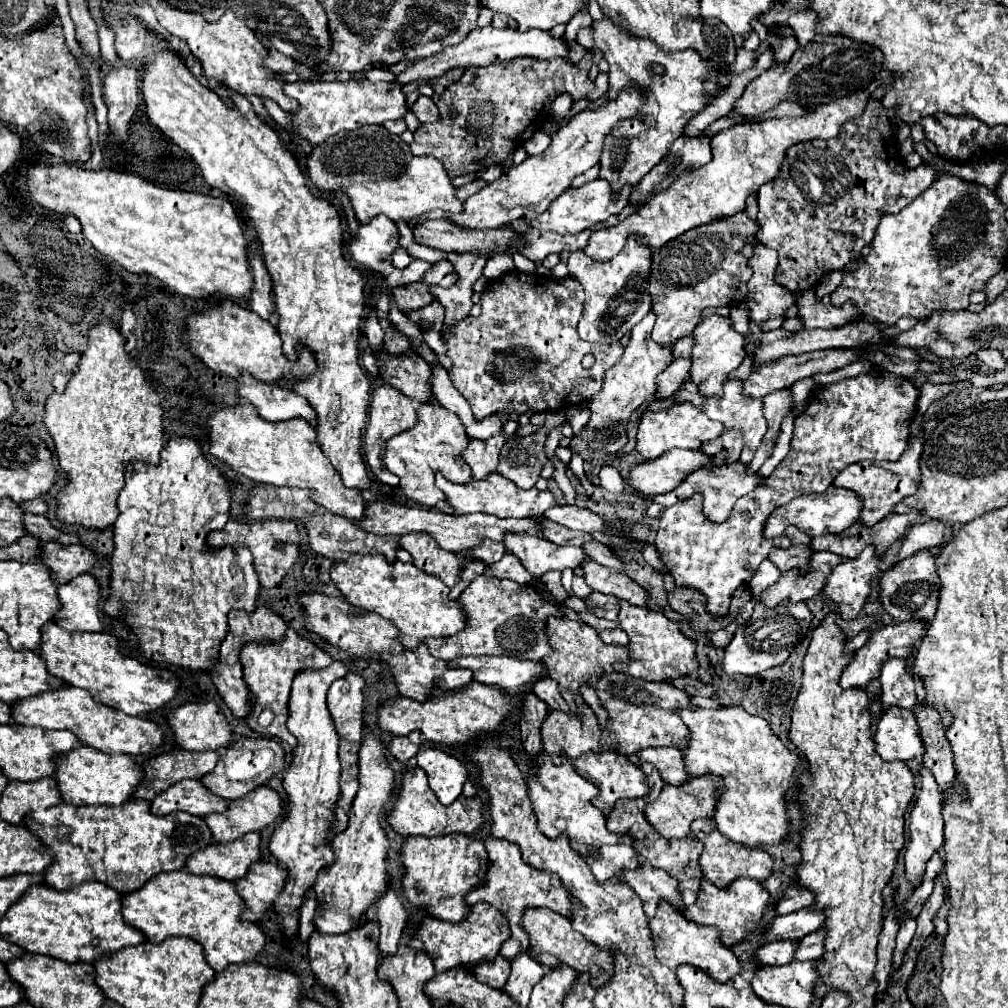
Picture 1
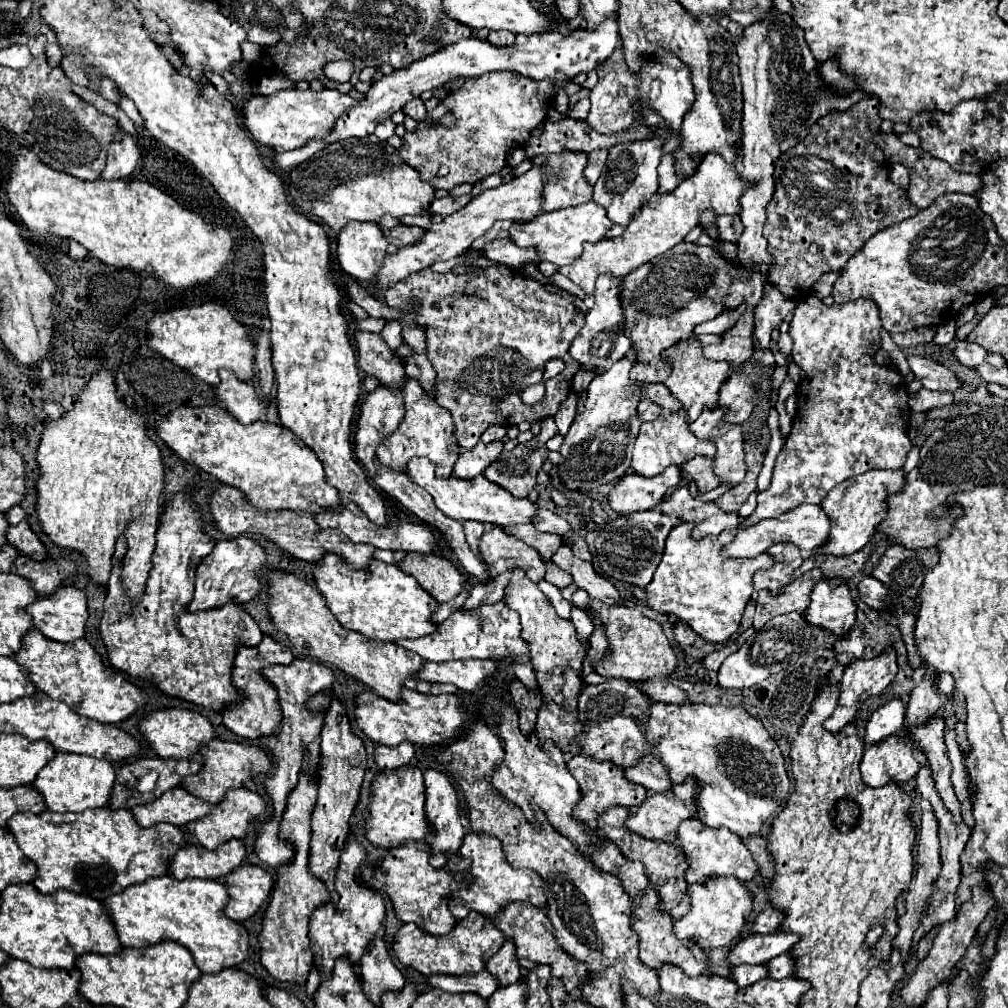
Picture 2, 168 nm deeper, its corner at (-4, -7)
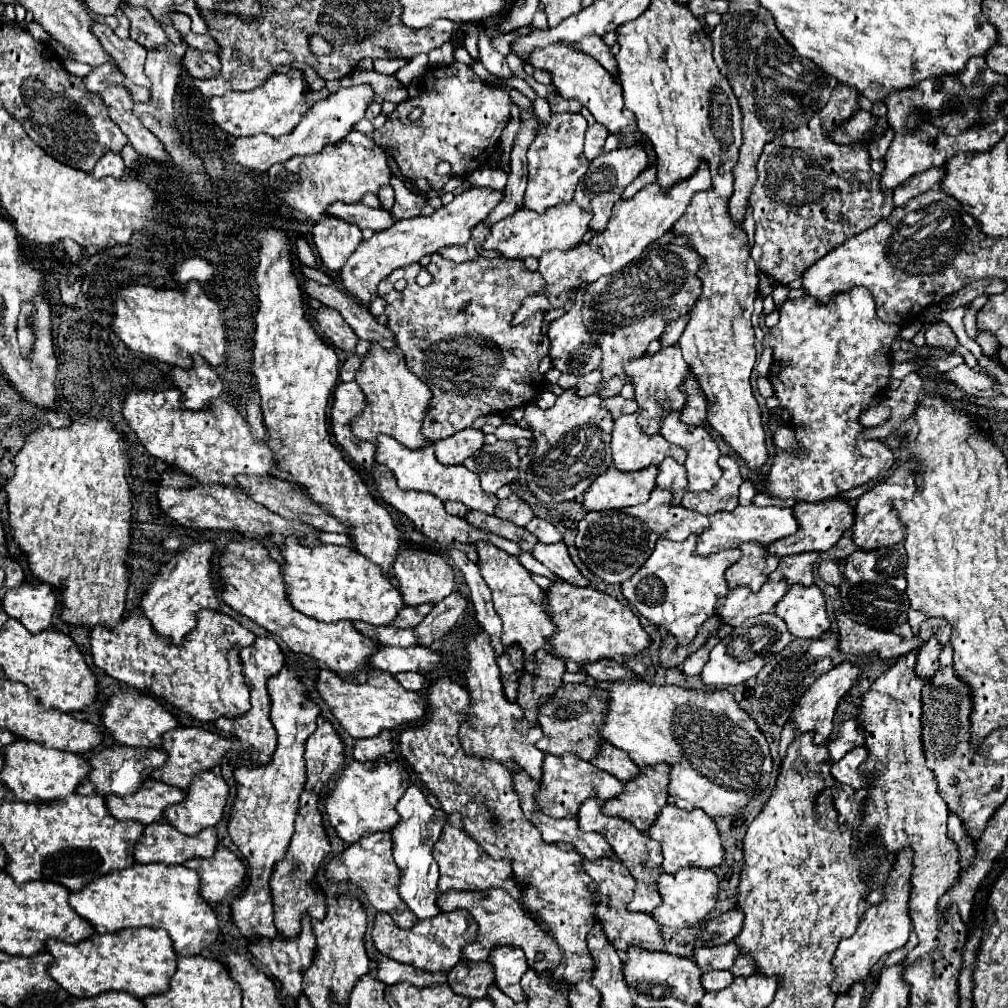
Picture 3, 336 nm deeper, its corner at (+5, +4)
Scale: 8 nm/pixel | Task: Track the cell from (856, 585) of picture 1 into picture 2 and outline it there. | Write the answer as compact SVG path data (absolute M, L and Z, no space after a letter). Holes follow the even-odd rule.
M819 580L811 590L811 604L803 612L803 618L813 628L829 630L835 636L845 636L855 624L855 612L857 606L847 584L833 588L827 580Z

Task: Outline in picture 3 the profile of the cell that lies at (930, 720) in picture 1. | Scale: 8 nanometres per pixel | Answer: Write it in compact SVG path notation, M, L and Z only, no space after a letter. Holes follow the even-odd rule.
M932 637L924 647L918 651L918 661L916 661L916 675L922 679L932 679L934 673L940 669L938 665L938 655L942 647L936 637Z

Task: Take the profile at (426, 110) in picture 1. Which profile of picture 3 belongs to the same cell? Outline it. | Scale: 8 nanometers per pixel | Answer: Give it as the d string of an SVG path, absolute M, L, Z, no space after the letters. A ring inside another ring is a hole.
M354 69L350 75L346 75L342 79L342 85L344 87L350 87L350 85L358 85L358 83L370 83L374 85L374 91L376 95L382 99L382 101L392 101L392 103L402 103L408 99L408 89L394 77L394 75L380 75L376 71L360 71L360 69Z

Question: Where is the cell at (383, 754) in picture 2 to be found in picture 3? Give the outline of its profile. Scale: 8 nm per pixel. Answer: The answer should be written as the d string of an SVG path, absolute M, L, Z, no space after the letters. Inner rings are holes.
M382 731L382 735L370 739L356 739L354 743L354 759L356 761L374 761L394 749L394 739L390 731Z

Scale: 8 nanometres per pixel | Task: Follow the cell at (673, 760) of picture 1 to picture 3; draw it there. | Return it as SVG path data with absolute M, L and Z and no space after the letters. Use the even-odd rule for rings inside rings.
M610 743L602 745L600 755L594 757L592 763L594 763L598 769L608 771L610 775L618 777L620 781L634 779L634 777L640 773L640 767L626 755L626 751L618 749L618 747L612 747Z

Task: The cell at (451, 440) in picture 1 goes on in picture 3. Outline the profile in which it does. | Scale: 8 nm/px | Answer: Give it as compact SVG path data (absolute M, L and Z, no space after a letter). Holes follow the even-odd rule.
M374 343L370 353L362 361L362 367L356 375L356 383L368 397L366 409L352 423L352 431L358 439L376 443L376 437L384 433L394 437L408 449L422 449L428 445L428 439L422 435L422 423L428 415L432 393L426 383L422 383L412 371L406 369L406 359L402 351L388 351Z

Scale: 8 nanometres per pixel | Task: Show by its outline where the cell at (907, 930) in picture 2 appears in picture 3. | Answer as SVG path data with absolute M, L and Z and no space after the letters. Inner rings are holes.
M906 847L902 851L902 855L896 857L896 863L894 863L894 871L890 873L890 879L888 879L888 885L884 887L884 891L888 893L888 899L884 903L878 903L878 905L872 905L870 909L866 909L864 917L862 917L862 923L858 925L856 933L848 939L842 939L838 949L836 949L836 955L834 955L834 967L836 967L836 979L834 979L834 991L836 993L842 993L846 991L846 987L850 987L850 983L856 983L856 981L864 981L870 973L870 969L880 961L884 959L890 951L906 945L908 941L908 935L910 935L910 929L912 929L912 919L910 919L910 877L912 877L912 865L914 861L914 851L912 847Z

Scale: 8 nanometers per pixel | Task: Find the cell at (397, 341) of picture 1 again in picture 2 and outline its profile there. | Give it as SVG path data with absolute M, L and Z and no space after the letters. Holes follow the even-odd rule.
M387 320L383 330L381 330L381 336L389 344L389 348L393 348L393 350L403 344L403 340L401 340L401 324L397 320Z

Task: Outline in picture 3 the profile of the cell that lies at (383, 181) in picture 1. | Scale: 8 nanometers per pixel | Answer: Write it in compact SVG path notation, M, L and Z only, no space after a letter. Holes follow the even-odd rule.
M350 131L350 135L334 145L326 145L322 153L308 157L292 157L282 165L268 169L270 185L278 197L290 207L298 209L306 217L320 221L326 217L326 209L336 203L358 203L366 193L378 193L380 187L390 185L394 173L388 167L388 153L378 147L368 135Z

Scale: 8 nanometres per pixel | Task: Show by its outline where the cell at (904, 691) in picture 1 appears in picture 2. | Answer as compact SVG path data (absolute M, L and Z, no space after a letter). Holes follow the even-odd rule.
M899 698L889 700L887 704L879 706L867 720L865 726L865 738L863 742L867 746L885 740L891 734L897 734L903 728L903 718L905 718L905 704Z

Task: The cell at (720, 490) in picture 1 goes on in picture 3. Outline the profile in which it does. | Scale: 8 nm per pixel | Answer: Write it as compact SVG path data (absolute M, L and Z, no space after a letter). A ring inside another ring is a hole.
M656 487L650 499L638 507L624 507L614 511L590 511L578 523L576 549L586 567L606 583L622 583L642 567L650 557L658 537L670 537L674 541L684 541L690 533L702 533L710 527L710 519L702 513L690 511L682 505L672 503L672 493L668 489Z

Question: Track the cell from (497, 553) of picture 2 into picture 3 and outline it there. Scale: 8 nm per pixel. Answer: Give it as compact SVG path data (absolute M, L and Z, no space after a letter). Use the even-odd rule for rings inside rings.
M378 463L370 469L370 473L372 473L374 479L376 479L376 485L378 485L378 491L380 491L382 501L386 501L388 505L392 505L392 507L398 509L400 513L404 513L408 519L412 519L414 525L416 525L424 535L428 535L430 539L434 539L434 541L440 543L442 547L450 547L450 543L452 543L456 549L464 551L470 561L478 563L478 551L476 551L476 545L468 541L468 533L474 531L474 529L482 531L480 527L470 525L470 523L468 523L466 519L462 519L462 517L452 517L452 515L448 515L446 509L444 509L444 503L442 503L438 497L434 497L434 495L400 489L398 483L396 483L396 479L394 479L394 475L390 475L390 469L386 469L386 467L378 465Z

